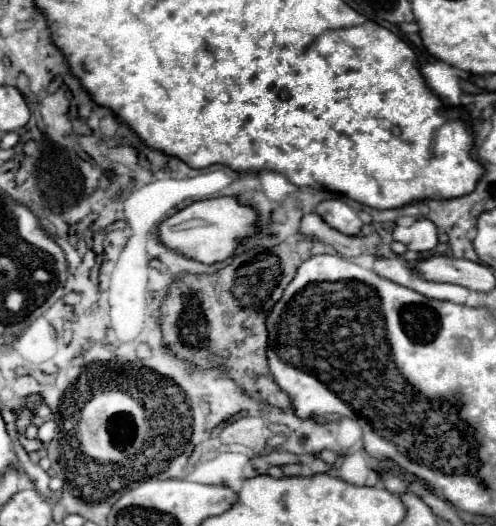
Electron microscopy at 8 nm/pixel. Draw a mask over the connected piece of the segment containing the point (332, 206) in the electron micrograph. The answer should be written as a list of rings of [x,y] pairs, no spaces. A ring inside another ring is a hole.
[[[324,200],[316,206],[316,212],[336,230],[348,234],[348,236],[358,236],[362,232],[362,220],[356,216],[356,212],[342,200]]]

